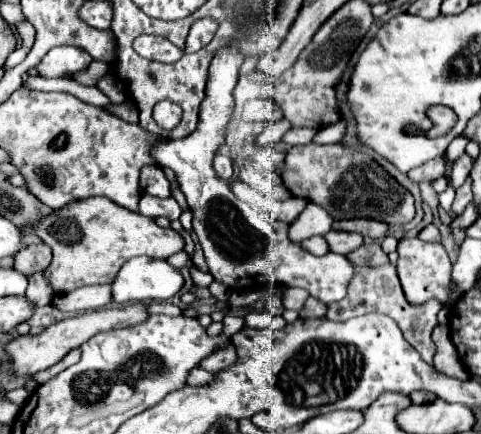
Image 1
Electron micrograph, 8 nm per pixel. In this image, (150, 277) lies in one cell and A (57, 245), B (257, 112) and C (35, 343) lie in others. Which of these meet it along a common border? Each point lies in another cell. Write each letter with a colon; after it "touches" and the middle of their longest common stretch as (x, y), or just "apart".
A: touches (132, 258)
B: apart
C: touches (133, 303)

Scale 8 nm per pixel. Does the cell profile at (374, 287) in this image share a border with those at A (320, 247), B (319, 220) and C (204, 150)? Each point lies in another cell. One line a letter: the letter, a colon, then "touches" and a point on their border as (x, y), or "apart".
A: apart
B: apart
C: touches (346, 288)

